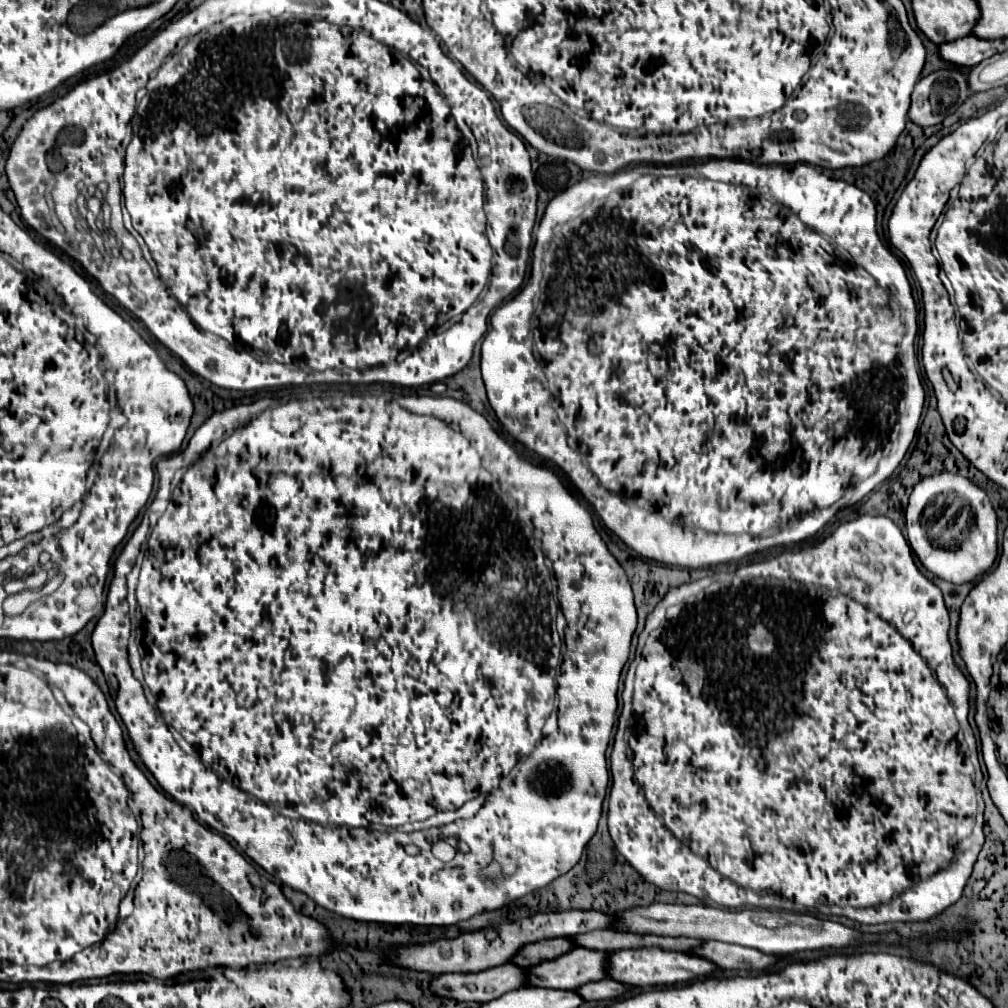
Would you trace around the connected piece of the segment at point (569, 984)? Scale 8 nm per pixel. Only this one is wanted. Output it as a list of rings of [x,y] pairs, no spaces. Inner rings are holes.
[[[576,947],[560,959],[528,967],[528,983],[532,987],[550,989],[576,989],[590,981],[600,981],[606,977],[606,955],[604,951],[590,951]]]

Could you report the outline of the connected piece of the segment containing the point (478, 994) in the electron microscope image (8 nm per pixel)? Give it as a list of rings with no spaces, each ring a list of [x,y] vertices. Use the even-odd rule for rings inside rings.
[[[504,963],[500,967],[490,967],[478,973],[446,973],[430,979],[430,989],[434,995],[454,1001],[472,1001],[472,1003],[488,1003],[498,999],[506,991],[516,987],[524,987],[526,969],[516,967],[512,963]]]

